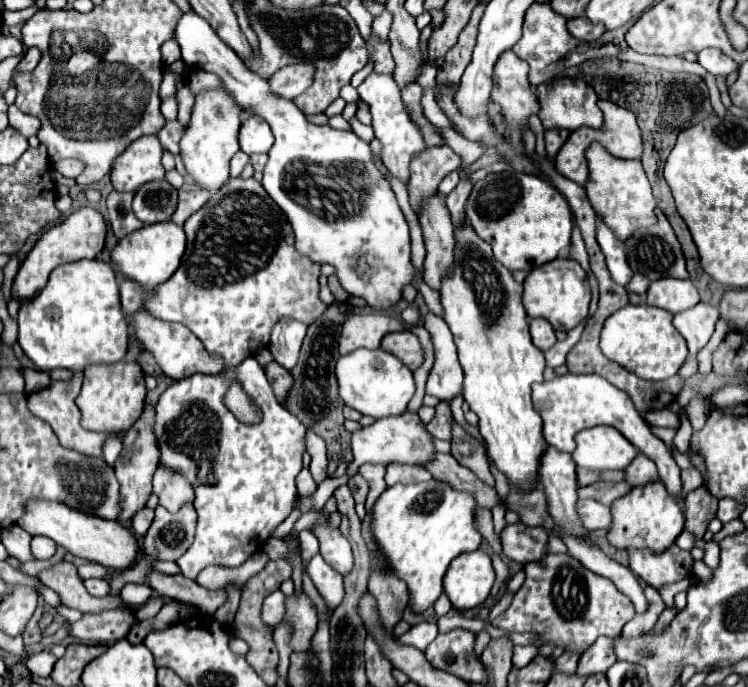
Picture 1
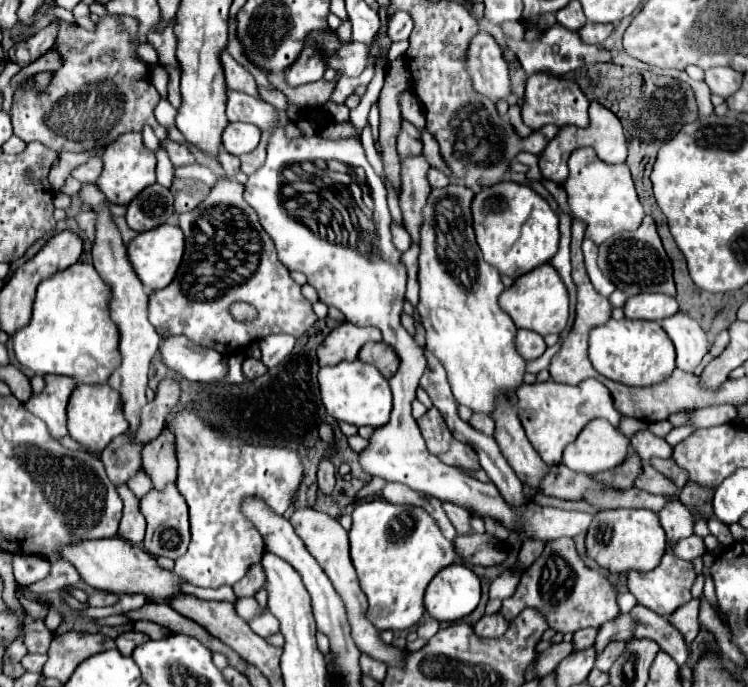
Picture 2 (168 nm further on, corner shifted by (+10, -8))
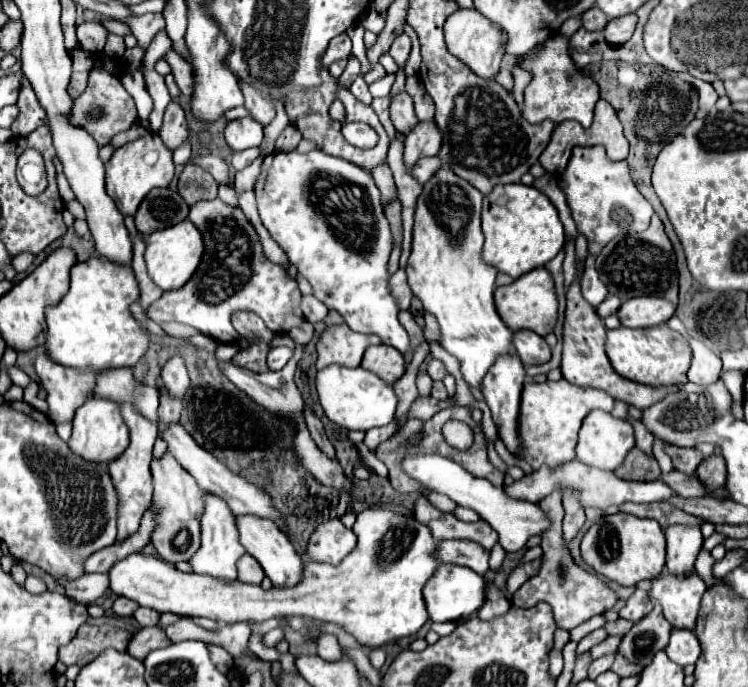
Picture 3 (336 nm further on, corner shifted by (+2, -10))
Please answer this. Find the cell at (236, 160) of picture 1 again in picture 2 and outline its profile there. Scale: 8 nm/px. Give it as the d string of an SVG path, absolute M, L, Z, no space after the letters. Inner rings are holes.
M225 150L219 152L219 164L223 166L227 178L235 178L239 174L239 158L235 158L233 154L229 154Z

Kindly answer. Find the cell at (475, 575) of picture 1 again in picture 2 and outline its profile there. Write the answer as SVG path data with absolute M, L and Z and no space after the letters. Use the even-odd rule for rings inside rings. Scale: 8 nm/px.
M457 562L433 576L425 592L425 610L439 622L455 622L471 614L481 598L477 574Z

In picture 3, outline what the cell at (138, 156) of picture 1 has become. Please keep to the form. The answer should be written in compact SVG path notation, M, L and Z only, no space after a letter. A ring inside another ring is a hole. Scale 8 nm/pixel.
M147 132L139 140L127 142L125 146L117 148L113 152L113 156L109 158L109 162L105 162L105 170L107 170L107 178L105 178L107 194L113 198L113 202L117 204L117 208L121 210L123 216L135 216L145 194L151 188L169 186L169 182L173 180L173 174L175 174L171 152L167 150L167 146L161 142L159 134L155 134L155 132Z

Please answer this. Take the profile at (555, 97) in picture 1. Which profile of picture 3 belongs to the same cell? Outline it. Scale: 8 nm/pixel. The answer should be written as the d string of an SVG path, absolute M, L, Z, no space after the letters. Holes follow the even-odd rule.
M563 34L549 36L545 42L537 44L533 54L523 56L523 68L531 72L531 82L525 88L523 118L531 124L553 120L577 120L581 126L589 128L593 122L593 106L599 100L599 86L585 74L577 70L569 54L569 38Z

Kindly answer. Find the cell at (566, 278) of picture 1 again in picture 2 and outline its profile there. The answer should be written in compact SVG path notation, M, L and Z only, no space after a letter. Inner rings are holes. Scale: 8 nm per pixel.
M543 264L517 278L513 286L499 296L499 306L511 316L517 328L527 328L539 332L541 336L561 334L569 322L569 292L551 264Z

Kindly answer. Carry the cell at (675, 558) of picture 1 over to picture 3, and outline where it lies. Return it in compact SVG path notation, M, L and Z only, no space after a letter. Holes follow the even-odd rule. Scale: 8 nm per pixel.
M665 574L653 580L649 592L661 602L663 614L673 628L693 630L705 588L705 582L697 574L683 580L673 574Z

